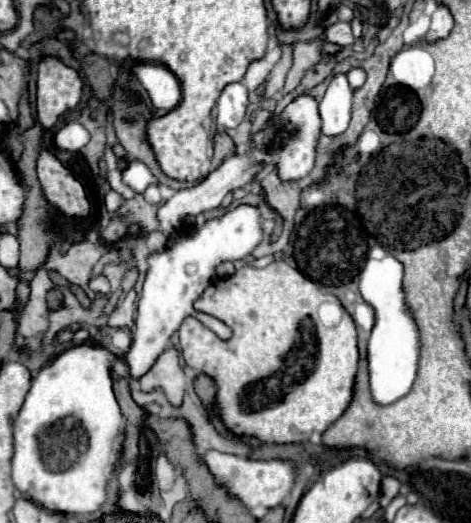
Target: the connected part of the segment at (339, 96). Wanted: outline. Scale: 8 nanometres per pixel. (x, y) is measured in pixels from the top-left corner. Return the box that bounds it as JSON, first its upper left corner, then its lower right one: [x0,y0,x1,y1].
[320,74,352,136]

